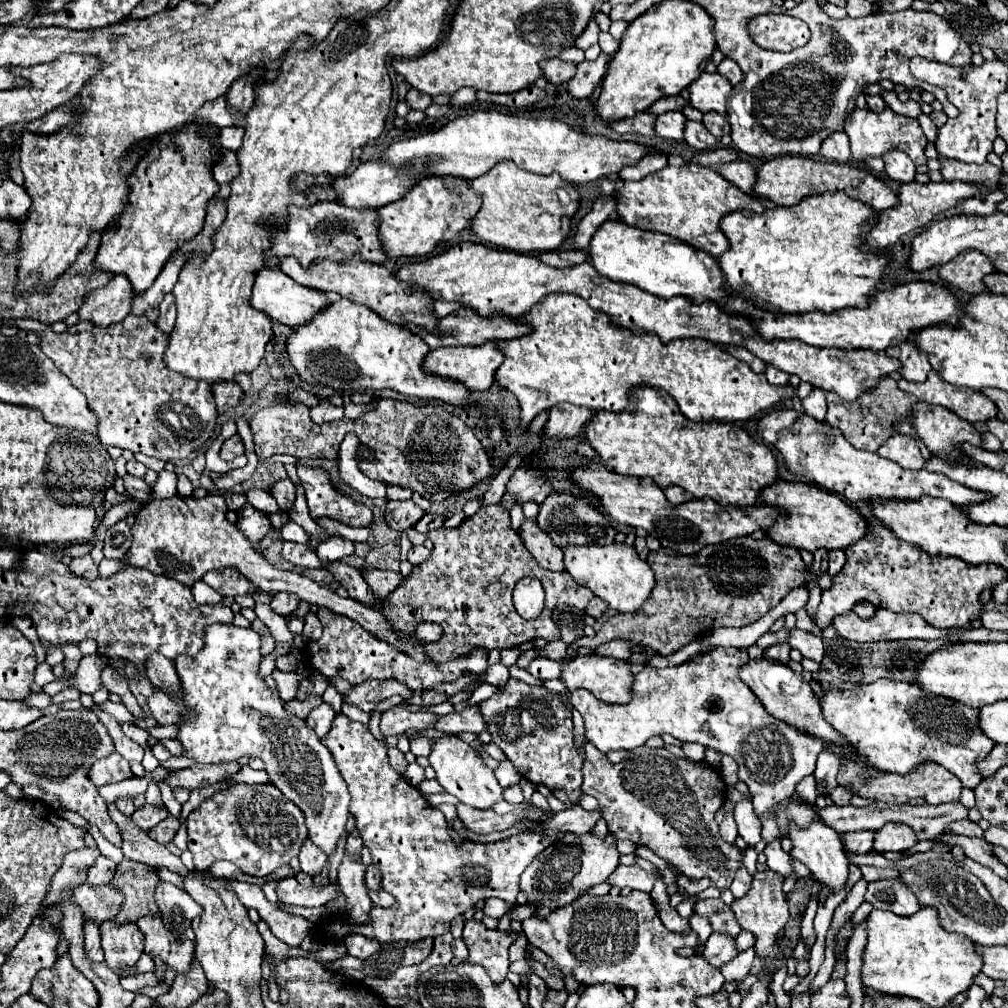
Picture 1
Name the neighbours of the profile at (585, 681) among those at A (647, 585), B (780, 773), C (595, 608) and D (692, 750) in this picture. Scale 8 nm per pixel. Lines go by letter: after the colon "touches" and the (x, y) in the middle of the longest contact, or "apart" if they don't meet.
A: apart
B: touches (605, 700)
C: apart
D: apart

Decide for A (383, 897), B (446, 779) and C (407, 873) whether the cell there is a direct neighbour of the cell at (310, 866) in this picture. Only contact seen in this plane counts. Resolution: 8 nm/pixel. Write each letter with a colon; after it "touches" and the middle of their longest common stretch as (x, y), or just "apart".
A: apart
B: apart
C: apart

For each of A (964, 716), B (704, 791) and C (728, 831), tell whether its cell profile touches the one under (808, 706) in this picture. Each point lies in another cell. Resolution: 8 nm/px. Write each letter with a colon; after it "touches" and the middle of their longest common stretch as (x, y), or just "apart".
A: touches (832, 726)
B: apart
C: apart

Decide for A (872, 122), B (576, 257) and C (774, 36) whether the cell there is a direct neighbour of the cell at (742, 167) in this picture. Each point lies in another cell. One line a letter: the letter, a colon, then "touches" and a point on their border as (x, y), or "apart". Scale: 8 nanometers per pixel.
A: apart
B: apart
C: apart

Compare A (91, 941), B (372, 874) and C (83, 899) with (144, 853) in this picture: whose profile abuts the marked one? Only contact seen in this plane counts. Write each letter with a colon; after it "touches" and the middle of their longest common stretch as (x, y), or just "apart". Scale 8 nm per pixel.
A: apart
B: apart
C: apart

